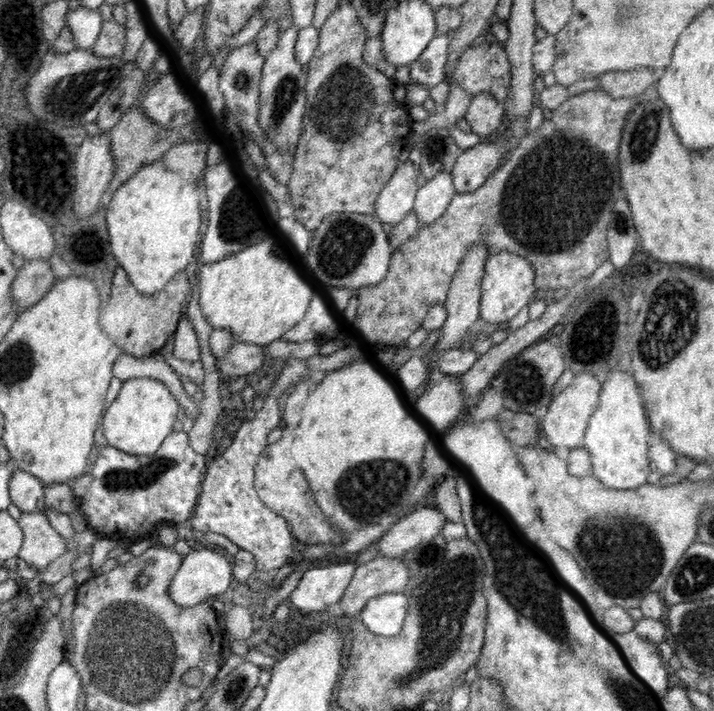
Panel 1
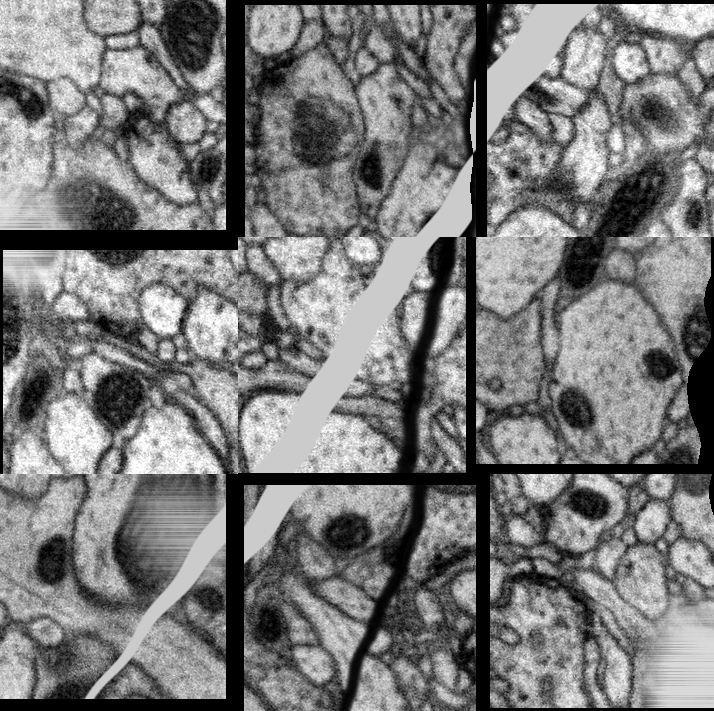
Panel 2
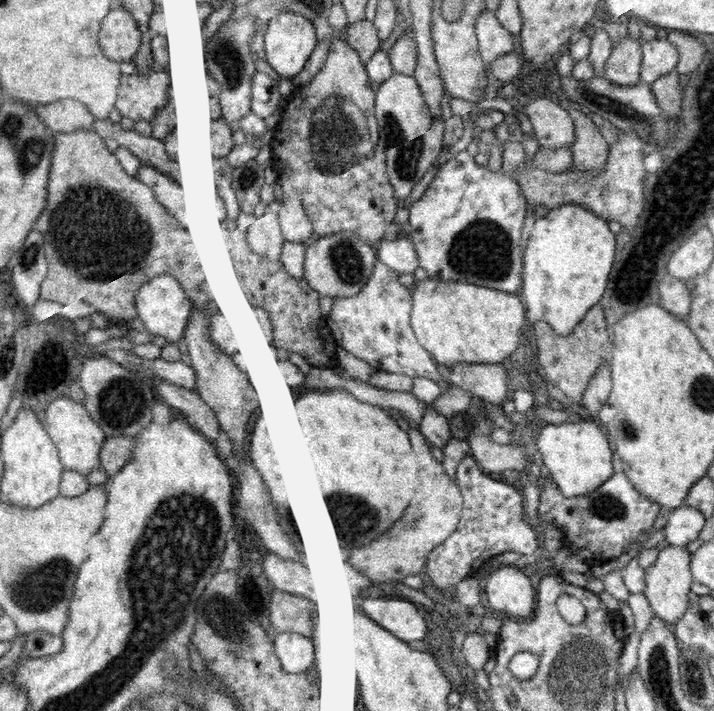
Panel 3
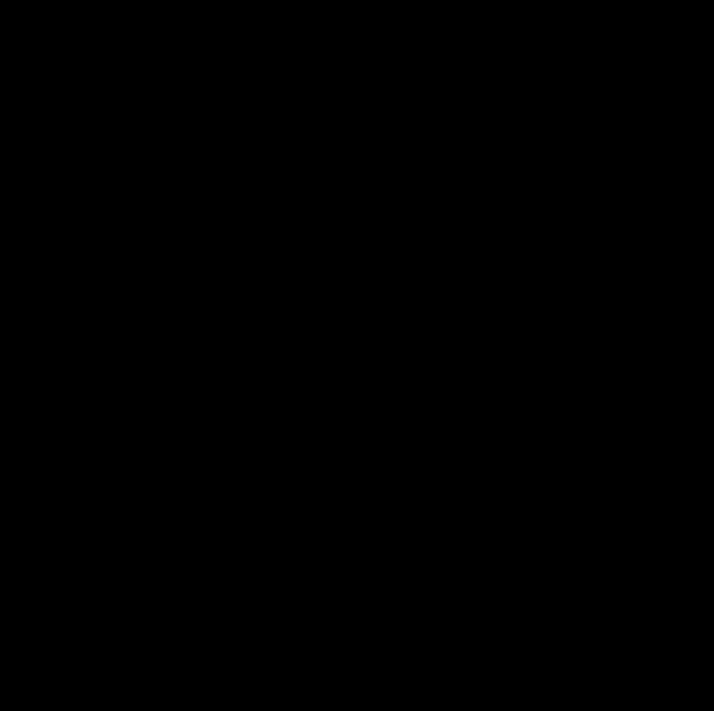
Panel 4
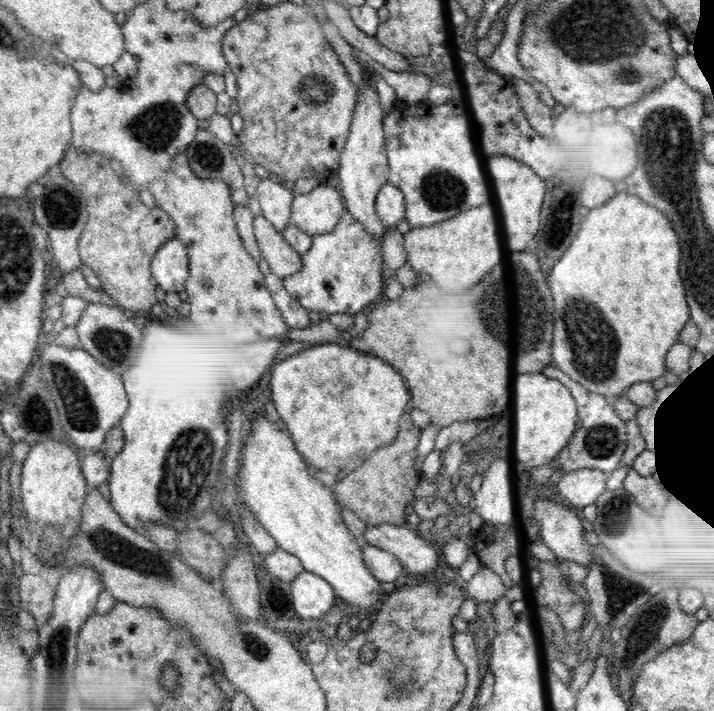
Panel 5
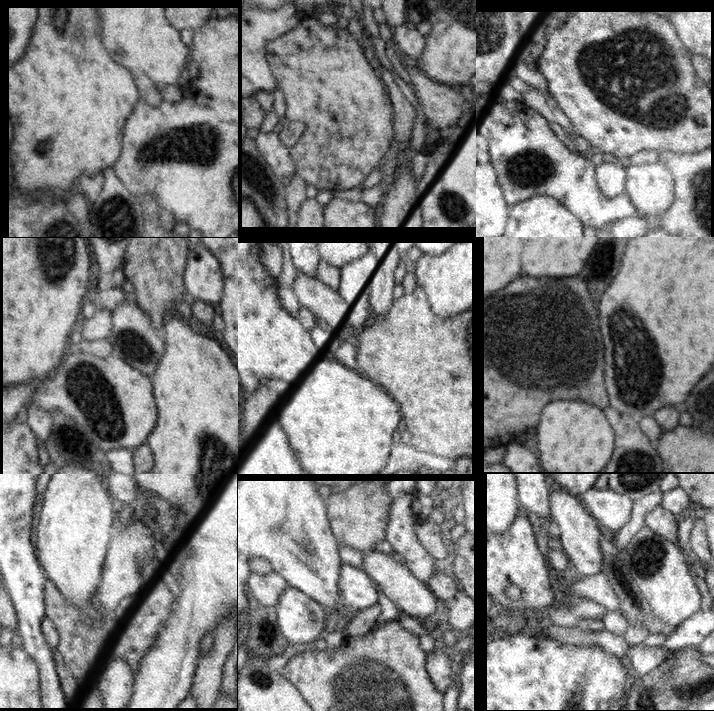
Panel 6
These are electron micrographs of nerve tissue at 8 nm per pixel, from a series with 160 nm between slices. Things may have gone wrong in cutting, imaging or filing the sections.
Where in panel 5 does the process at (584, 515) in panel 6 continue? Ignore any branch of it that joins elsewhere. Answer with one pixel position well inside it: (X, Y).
(562, 530)

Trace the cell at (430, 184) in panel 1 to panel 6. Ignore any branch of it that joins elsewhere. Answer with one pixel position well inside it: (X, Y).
(326, 303)

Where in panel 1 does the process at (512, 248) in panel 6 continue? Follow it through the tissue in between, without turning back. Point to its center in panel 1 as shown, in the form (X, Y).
(261, 291)

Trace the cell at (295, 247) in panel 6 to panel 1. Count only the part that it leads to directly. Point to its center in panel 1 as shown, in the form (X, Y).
(397, 199)

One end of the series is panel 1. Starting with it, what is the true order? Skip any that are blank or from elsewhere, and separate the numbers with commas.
1, 3, 2, 5, 6

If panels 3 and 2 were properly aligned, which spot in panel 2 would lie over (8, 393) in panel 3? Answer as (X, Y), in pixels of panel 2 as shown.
(15, 395)

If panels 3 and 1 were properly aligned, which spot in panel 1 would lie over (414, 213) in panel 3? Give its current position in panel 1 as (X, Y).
(276, 201)

